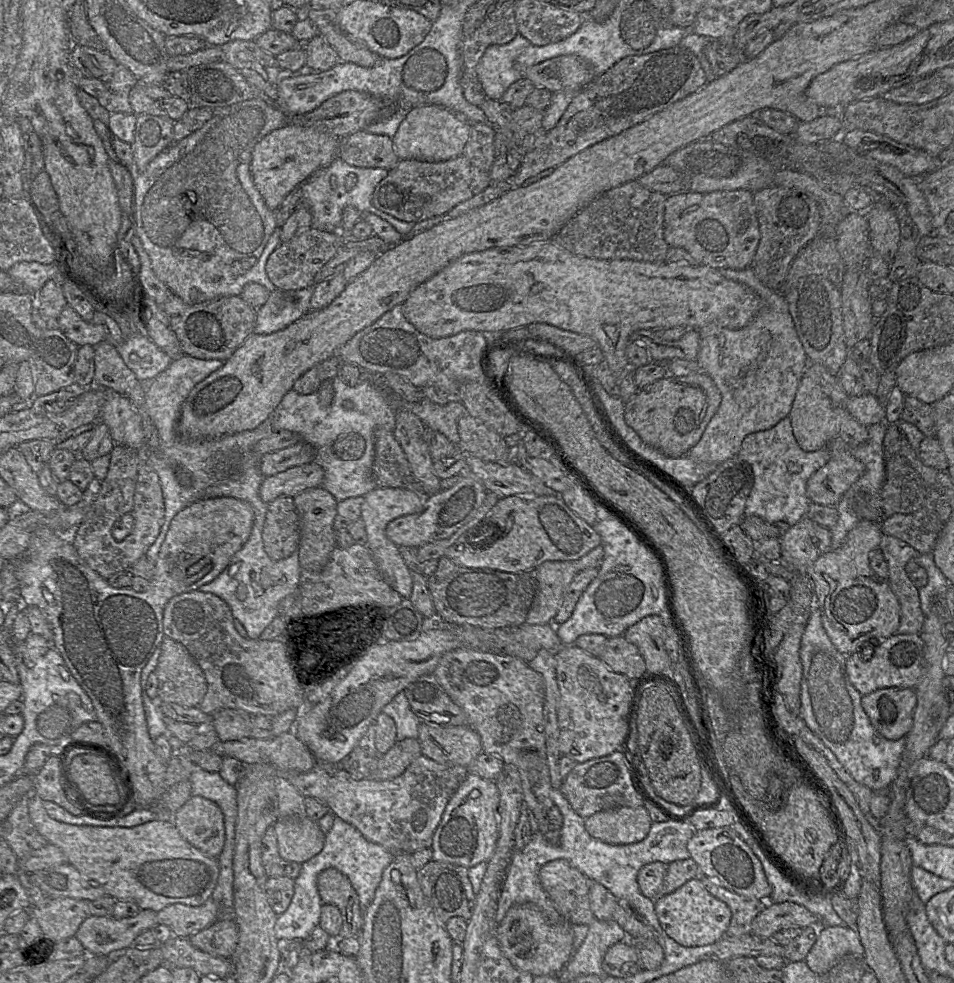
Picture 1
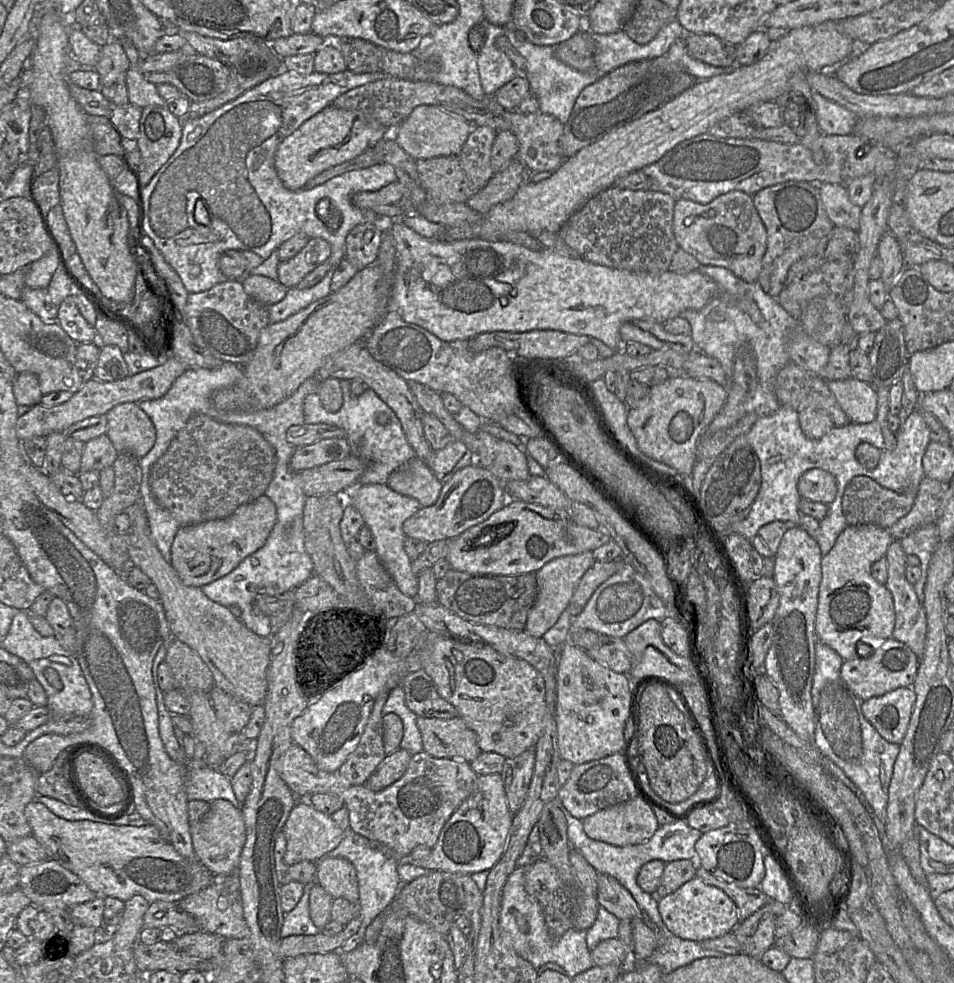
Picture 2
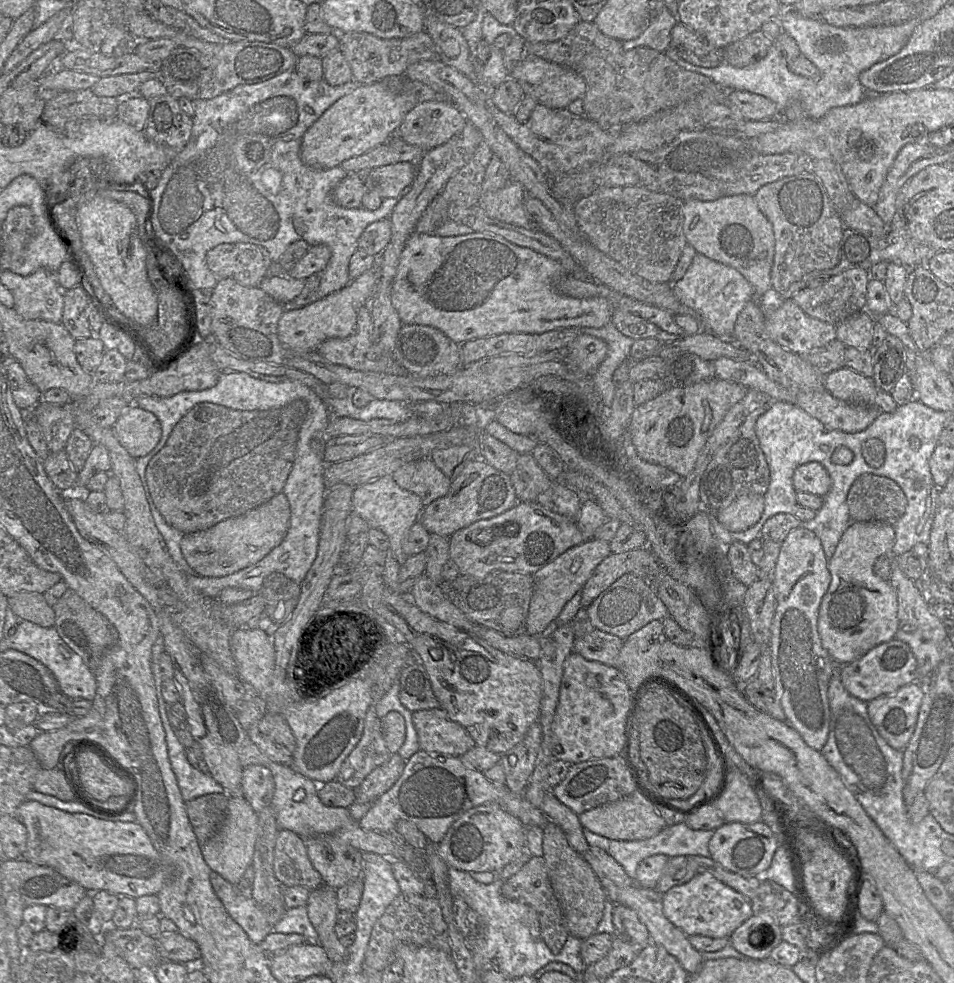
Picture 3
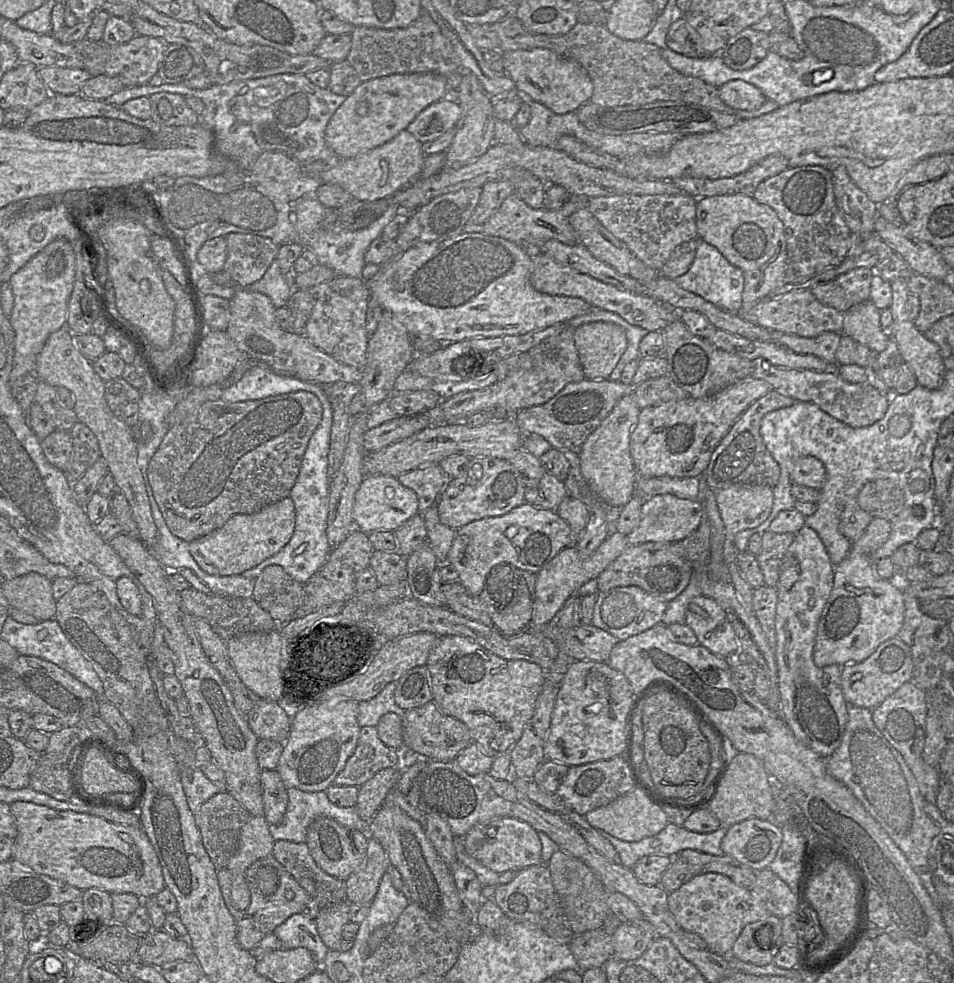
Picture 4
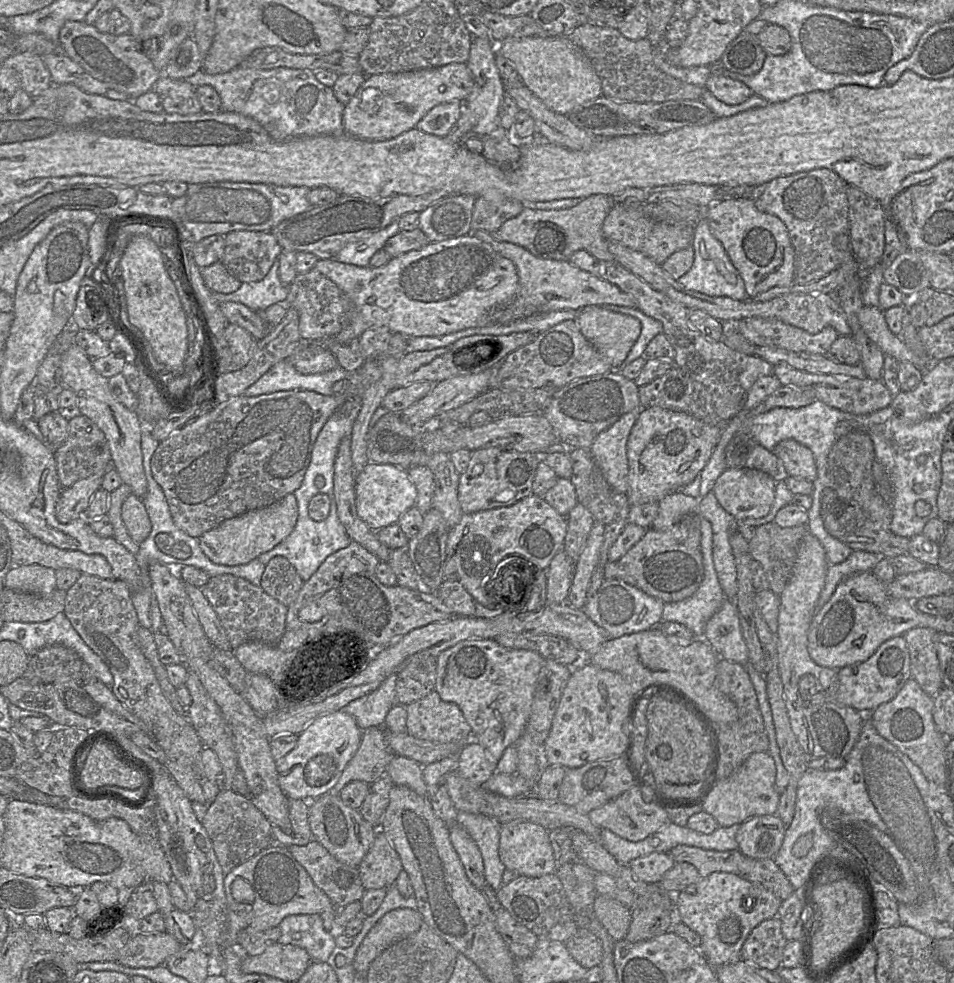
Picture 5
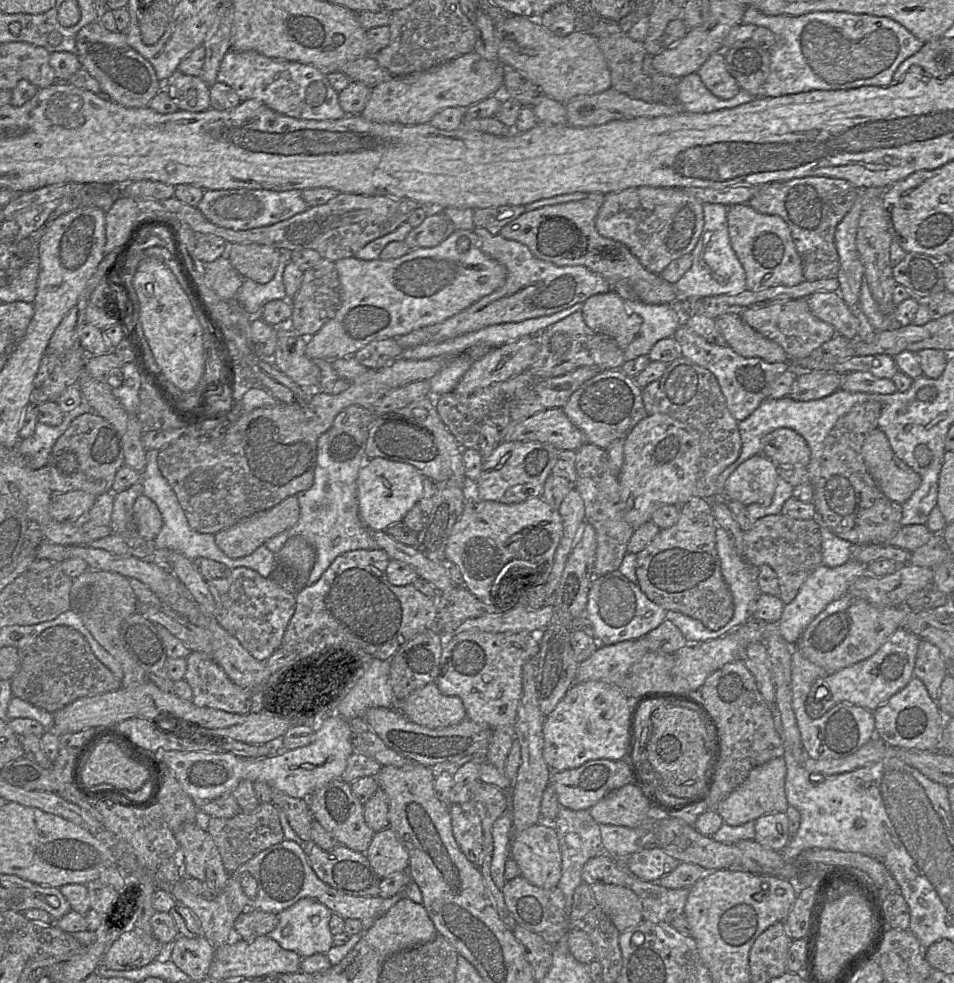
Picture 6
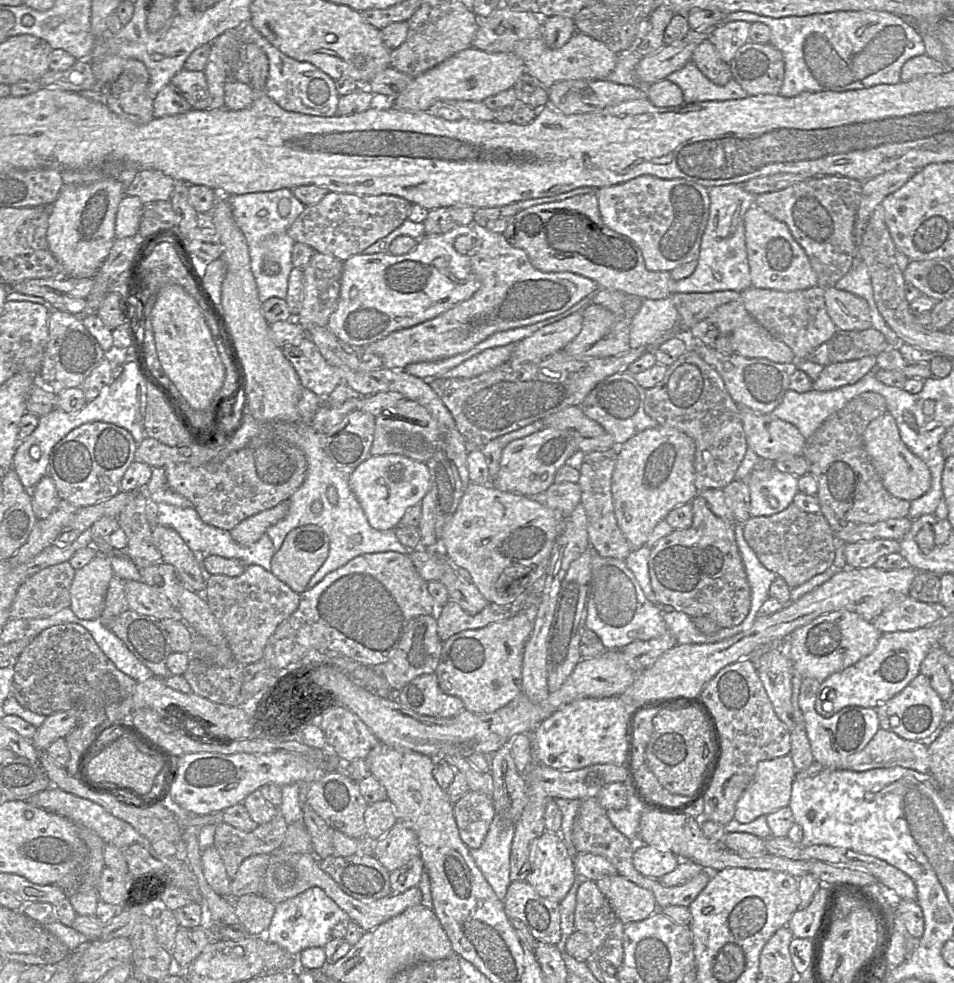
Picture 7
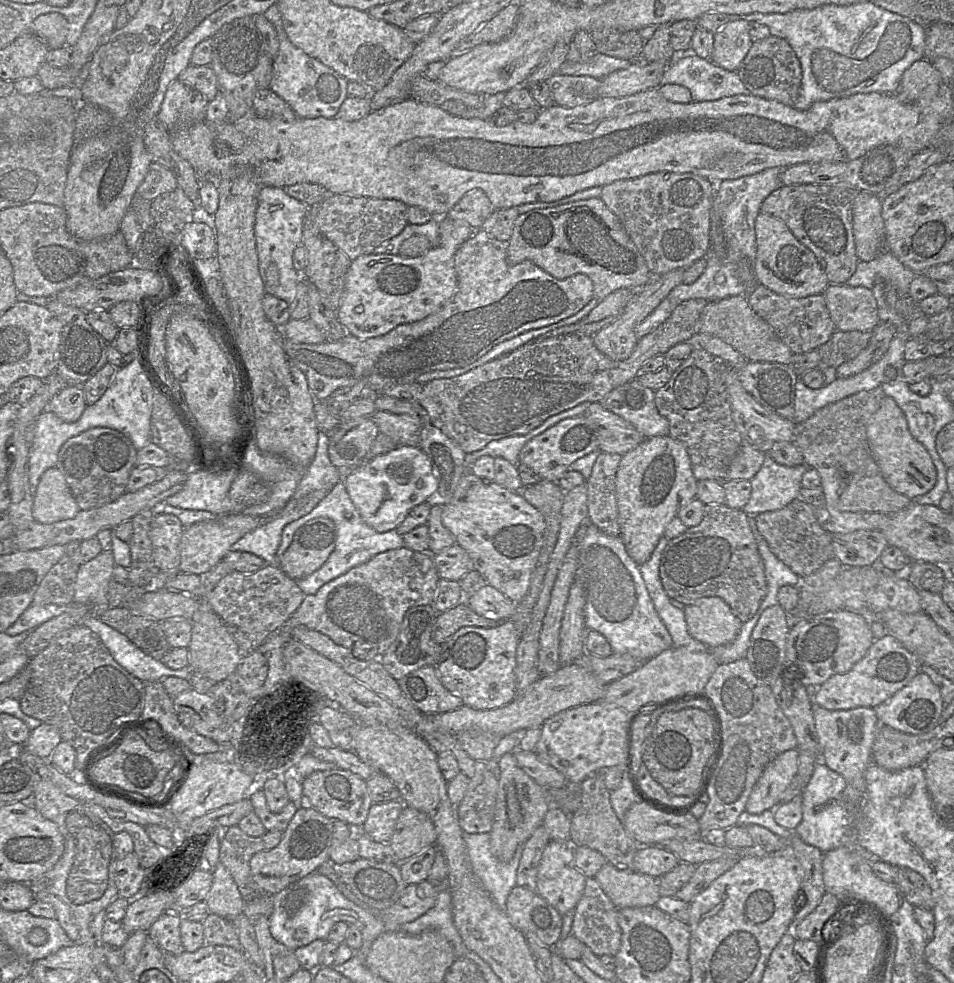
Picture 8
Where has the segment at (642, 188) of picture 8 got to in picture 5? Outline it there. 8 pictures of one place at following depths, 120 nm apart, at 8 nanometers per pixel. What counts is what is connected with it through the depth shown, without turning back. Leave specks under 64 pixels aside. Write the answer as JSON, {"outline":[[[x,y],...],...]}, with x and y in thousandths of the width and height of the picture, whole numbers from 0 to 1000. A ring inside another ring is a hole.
{"outline":[[[646,204],[632,224],[631,237],[636,244],[647,245],[672,256],[693,270],[706,256],[725,249],[729,231],[719,226],[689,226],[674,220],[664,211]]]}

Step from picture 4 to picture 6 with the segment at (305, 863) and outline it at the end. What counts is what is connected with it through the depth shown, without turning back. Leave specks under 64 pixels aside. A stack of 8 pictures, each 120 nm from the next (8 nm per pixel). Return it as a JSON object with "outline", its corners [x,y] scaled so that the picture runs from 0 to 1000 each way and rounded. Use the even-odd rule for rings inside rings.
{"outline":[[[327,857],[318,861],[323,877],[333,893],[356,908],[371,913],[396,911],[400,894],[389,882],[384,868],[370,866],[360,860],[339,865]]]}

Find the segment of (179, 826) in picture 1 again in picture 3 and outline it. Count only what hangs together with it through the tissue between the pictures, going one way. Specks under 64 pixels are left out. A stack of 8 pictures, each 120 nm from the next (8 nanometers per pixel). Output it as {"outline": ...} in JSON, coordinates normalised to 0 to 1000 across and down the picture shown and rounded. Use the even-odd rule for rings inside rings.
{"outline":[[[241,810],[235,834],[225,848],[211,859],[213,873],[222,887],[248,900],[263,880],[270,845],[270,829],[255,810]]]}

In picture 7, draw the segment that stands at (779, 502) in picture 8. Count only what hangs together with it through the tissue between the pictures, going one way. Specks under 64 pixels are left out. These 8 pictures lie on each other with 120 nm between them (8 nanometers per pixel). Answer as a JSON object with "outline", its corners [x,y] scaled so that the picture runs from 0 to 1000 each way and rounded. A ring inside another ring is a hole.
{"outline":[[[783,456],[782,462],[769,483],[770,488],[782,488],[786,503],[786,525],[807,525],[824,518],[836,501],[836,485],[814,478],[808,470],[797,470],[796,464]],[[804,506],[814,508],[816,515],[808,516]]]}

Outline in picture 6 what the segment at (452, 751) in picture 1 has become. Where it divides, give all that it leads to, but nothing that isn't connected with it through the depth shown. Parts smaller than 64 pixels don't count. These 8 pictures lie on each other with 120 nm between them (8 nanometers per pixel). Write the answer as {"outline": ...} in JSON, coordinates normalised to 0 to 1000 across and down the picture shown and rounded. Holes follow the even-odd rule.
{"outline":[[[457,693],[418,713],[418,722],[433,736],[453,742],[478,738],[490,730],[484,711],[463,706]]]}

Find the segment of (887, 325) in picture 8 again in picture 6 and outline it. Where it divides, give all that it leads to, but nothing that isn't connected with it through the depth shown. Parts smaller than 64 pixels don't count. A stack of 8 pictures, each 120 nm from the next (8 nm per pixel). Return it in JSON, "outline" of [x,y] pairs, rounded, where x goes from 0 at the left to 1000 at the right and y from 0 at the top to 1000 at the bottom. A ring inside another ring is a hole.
{"outline":[[[850,377],[835,383],[825,404],[834,408],[849,408],[866,404],[881,396],[883,380]]]}

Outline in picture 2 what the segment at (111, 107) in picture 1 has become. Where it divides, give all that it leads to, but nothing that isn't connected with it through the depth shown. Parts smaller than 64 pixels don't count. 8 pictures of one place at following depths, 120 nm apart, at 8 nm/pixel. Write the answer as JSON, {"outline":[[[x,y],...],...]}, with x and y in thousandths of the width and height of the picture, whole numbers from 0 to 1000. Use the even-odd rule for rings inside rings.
{"outline":[[[116,40],[106,49],[106,58],[99,70],[105,77],[105,93],[117,105],[135,105],[132,73],[136,69],[134,57],[128,44]]]}

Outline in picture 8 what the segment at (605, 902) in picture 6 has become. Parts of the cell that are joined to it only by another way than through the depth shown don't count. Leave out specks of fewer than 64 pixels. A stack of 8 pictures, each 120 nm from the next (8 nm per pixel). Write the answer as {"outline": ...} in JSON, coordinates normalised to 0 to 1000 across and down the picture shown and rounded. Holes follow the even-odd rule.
{"outline":[[[636,877],[623,892],[647,925],[686,922],[693,913],[691,893],[650,885]]]}

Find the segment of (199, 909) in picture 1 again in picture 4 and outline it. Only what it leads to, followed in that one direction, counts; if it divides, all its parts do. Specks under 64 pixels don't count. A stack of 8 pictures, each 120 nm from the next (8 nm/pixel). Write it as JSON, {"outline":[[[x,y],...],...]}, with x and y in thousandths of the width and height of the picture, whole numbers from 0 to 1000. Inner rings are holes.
{"outline":[[[285,869],[265,877],[257,885],[256,893],[262,906],[262,919],[259,924],[251,926],[244,922],[242,915],[243,888],[238,883],[227,885],[227,894],[235,918],[247,939],[247,956],[254,964],[261,966],[279,950],[285,949],[291,941],[298,938],[305,931],[320,927],[326,913]]]}

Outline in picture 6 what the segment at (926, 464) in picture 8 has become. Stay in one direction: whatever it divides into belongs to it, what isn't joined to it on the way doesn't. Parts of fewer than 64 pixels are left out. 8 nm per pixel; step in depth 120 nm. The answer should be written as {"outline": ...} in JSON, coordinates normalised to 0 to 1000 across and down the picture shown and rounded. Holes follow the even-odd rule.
{"outline":[[[921,435],[907,447],[904,464],[915,488],[932,508],[947,513],[963,496],[965,485],[938,463]]]}

